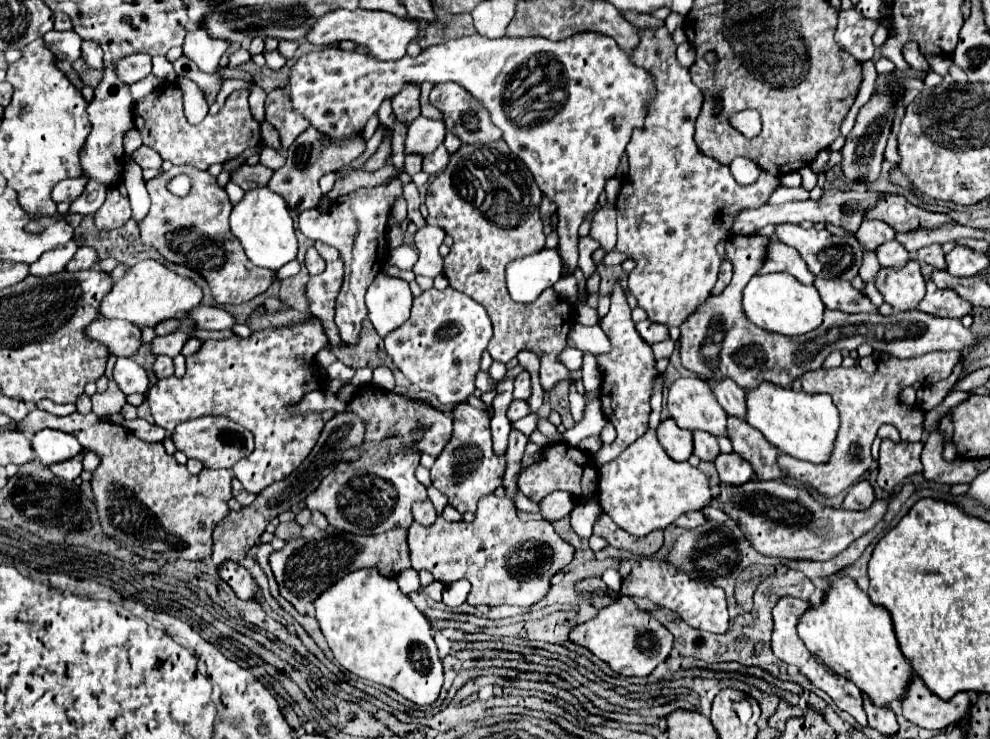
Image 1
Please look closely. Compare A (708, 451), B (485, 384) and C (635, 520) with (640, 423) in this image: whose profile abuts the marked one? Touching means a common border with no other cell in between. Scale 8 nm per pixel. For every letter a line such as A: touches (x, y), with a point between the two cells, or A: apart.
A: apart
B: apart
C: touches (624, 450)

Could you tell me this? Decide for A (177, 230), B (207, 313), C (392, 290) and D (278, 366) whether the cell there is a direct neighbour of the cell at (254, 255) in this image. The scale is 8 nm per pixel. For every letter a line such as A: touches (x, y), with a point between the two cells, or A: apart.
A: touches (242, 245)
B: apart
C: apart
D: apart

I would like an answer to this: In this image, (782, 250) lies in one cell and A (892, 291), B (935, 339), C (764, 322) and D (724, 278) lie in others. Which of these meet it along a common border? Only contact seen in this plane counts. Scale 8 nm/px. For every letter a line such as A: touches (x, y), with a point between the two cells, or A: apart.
A: apart
B: touches (764, 256)
C: touches (786, 273)
D: apart

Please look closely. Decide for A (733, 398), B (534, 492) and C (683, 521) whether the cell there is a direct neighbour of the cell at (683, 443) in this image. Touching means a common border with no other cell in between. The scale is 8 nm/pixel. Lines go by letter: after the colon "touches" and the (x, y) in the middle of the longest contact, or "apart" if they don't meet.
A: apart
B: apart
C: apart

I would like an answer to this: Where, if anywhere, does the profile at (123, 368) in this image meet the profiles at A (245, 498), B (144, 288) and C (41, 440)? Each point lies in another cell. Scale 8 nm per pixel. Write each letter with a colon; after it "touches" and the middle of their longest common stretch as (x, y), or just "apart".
A: apart
B: apart
C: apart

